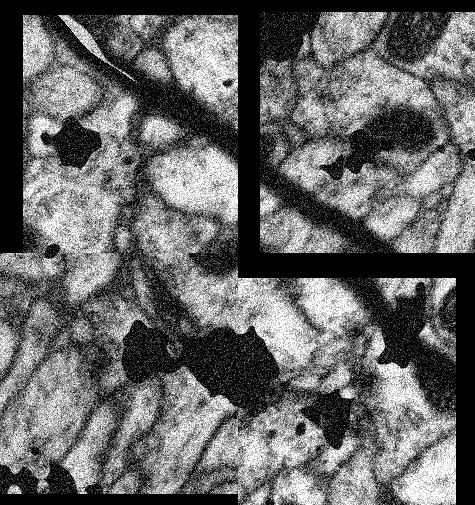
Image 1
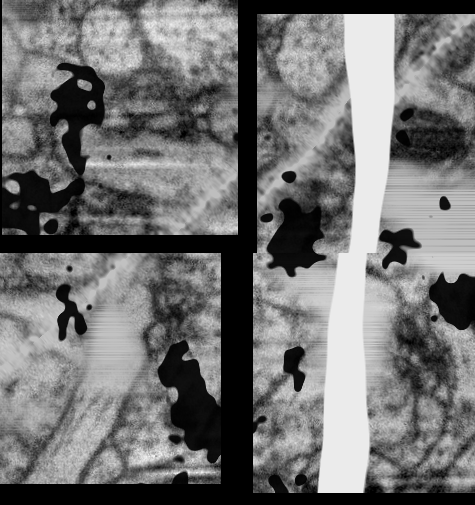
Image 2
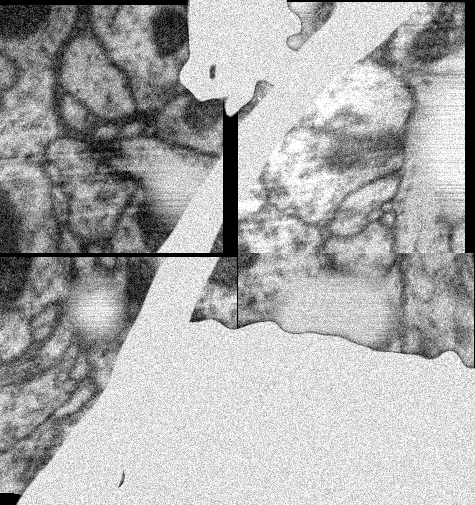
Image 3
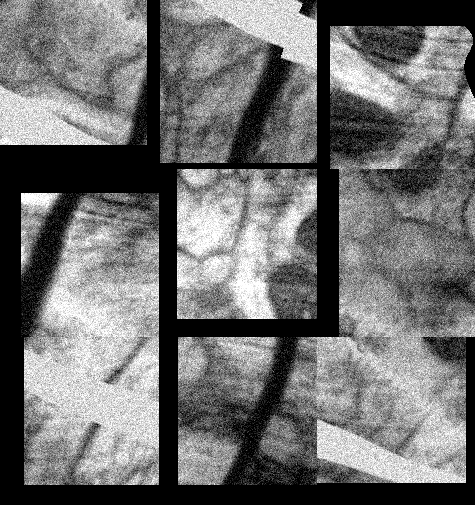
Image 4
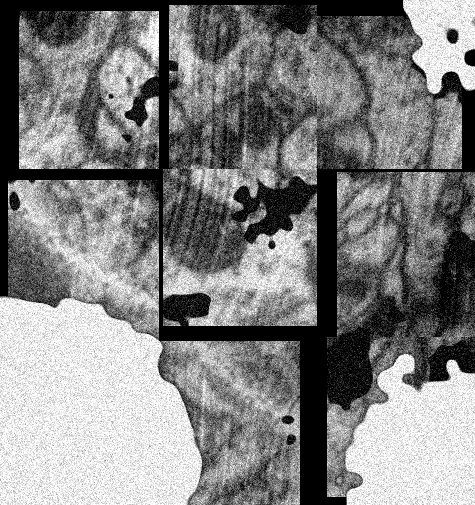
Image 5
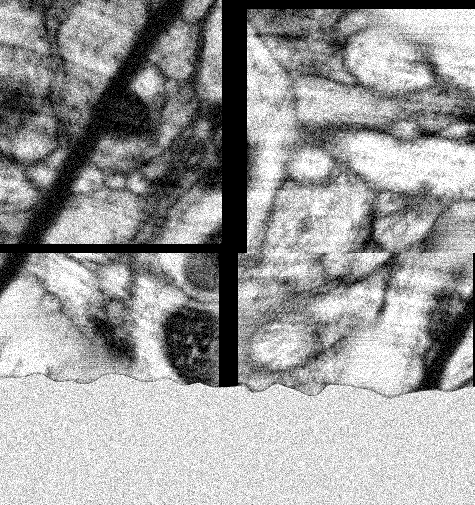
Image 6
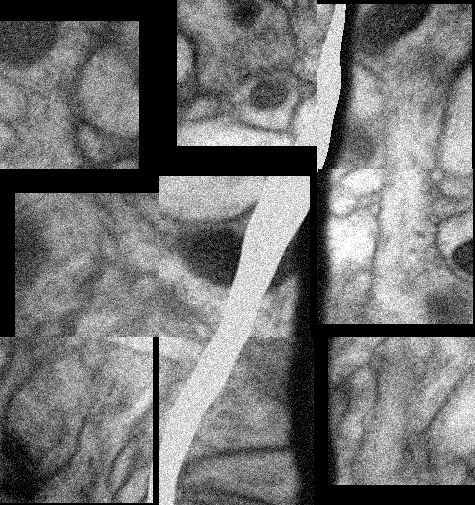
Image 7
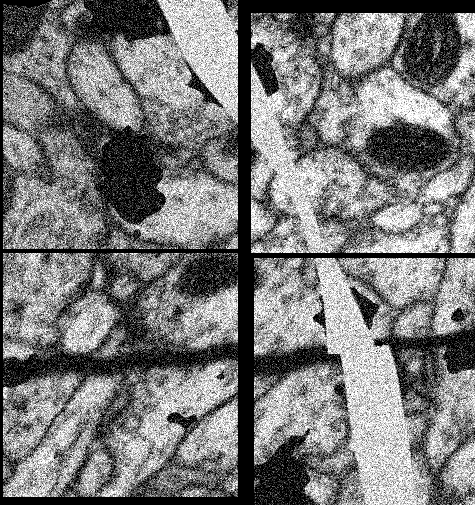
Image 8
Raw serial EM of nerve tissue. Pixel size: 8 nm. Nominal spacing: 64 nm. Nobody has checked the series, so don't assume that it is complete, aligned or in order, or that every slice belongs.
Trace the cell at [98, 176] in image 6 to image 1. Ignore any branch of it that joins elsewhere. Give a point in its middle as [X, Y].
[390, 219]

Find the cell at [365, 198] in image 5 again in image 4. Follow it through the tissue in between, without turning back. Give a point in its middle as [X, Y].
[395, 161]

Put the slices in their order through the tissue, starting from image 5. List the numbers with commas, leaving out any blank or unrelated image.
5, 3, 7, 1, 8, 4, 2, 6

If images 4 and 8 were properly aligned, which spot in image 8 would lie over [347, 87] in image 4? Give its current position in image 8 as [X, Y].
[405, 118]

